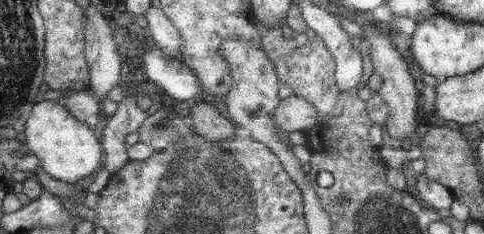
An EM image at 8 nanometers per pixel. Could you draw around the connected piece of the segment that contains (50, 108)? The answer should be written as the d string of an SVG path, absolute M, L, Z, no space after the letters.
M61 101L37 102L31 116L26 119L24 131L30 155L38 157L42 168L61 182L76 184L95 174L106 158L104 144L101 144L97 132L91 125L79 120Z

